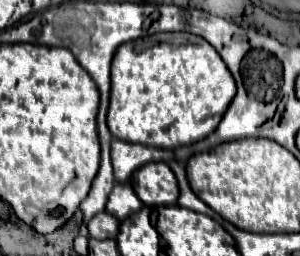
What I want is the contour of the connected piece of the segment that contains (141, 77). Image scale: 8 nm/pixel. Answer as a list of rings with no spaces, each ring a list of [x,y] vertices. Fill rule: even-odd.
[[[189,32],[153,34],[115,52],[107,124],[119,140],[175,150],[213,134],[235,94],[235,78],[205,38]]]

